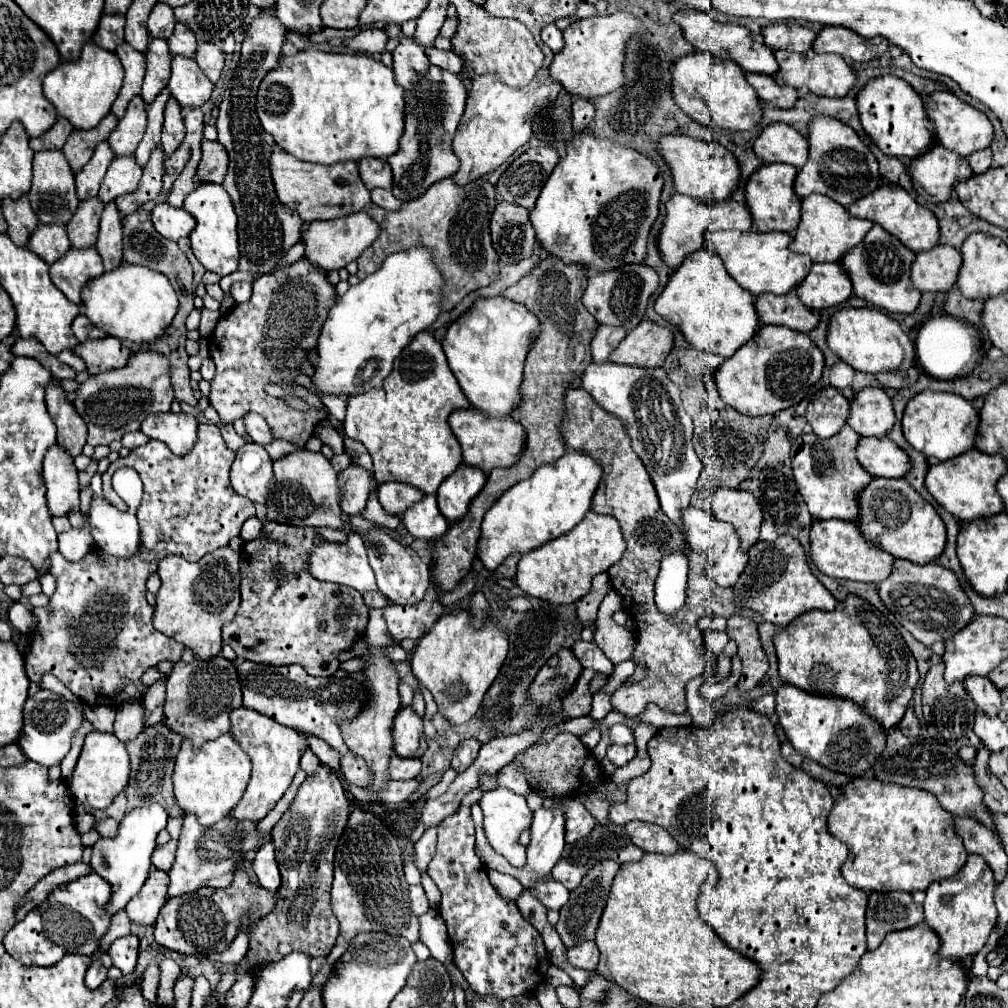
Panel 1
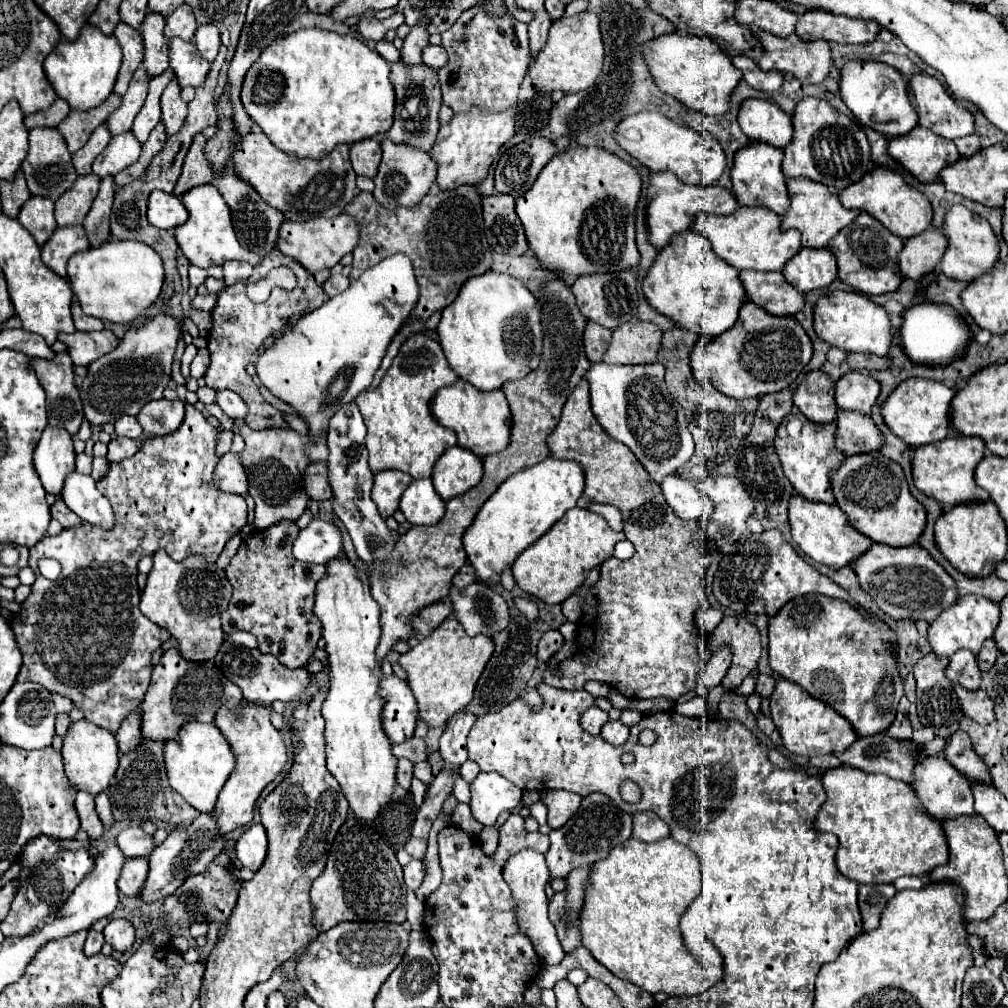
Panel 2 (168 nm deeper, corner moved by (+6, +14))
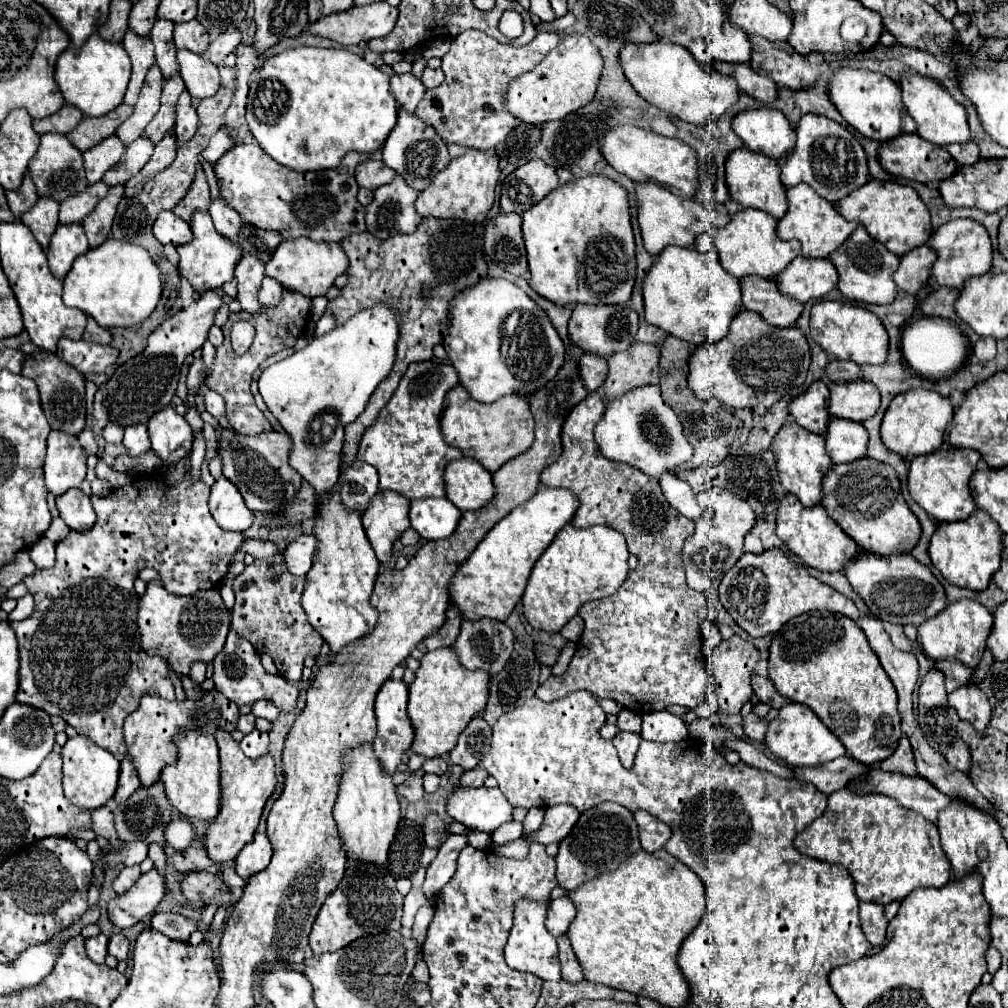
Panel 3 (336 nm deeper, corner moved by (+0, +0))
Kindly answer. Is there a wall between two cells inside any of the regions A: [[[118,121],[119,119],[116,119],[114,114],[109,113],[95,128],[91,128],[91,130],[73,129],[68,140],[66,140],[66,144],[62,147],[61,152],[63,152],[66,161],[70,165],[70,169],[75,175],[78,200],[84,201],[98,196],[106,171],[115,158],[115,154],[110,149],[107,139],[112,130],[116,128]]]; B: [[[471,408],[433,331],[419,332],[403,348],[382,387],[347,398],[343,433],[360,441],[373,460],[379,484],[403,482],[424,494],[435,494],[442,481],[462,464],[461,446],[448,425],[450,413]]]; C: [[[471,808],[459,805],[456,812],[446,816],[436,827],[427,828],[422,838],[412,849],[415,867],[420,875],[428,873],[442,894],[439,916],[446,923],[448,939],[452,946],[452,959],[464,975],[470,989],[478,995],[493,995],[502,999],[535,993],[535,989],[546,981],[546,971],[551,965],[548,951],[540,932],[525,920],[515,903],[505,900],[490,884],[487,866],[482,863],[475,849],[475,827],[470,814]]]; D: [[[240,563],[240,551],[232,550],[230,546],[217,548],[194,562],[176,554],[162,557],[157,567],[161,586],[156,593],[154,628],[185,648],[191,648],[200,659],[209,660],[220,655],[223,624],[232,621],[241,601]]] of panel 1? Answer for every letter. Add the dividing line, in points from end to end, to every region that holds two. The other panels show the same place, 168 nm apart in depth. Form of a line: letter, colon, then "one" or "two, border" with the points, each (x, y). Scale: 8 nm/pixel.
A: two, border (106, 141), (101, 141), (95, 147), (91, 157), (74, 174)
B: one
C: two, border (435, 827), (436, 846), (433, 856), (427, 865), (427, 872)
D: one

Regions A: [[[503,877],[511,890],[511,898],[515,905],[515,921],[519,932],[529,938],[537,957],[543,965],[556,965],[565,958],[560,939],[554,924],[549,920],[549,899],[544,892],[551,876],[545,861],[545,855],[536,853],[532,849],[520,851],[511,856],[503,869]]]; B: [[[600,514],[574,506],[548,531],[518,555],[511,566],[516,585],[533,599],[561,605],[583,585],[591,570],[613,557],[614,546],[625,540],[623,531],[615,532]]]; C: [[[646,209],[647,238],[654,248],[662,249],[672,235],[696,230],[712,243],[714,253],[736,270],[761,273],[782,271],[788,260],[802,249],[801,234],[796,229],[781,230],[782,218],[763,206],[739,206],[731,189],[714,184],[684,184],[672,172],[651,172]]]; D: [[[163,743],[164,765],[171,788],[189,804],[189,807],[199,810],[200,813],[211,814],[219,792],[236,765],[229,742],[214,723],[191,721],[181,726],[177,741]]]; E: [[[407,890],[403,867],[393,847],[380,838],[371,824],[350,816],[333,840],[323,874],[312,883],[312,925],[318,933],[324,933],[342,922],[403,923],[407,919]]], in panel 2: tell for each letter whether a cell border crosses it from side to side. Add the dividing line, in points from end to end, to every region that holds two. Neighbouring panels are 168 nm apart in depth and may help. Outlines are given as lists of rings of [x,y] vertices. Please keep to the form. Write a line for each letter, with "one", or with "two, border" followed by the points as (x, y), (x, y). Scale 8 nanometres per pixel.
A: one
B: one
C: two, border (739, 206), (726, 214), (701, 211), (692, 223), (693, 228)
D: one
E: one

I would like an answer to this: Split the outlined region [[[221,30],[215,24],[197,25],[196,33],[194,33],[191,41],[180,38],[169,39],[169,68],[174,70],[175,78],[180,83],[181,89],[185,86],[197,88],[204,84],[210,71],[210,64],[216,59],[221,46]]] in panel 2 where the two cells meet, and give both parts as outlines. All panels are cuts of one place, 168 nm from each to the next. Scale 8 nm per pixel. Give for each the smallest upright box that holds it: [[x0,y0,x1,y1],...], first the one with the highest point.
[[191,24,221,63],[169,39,210,88]]

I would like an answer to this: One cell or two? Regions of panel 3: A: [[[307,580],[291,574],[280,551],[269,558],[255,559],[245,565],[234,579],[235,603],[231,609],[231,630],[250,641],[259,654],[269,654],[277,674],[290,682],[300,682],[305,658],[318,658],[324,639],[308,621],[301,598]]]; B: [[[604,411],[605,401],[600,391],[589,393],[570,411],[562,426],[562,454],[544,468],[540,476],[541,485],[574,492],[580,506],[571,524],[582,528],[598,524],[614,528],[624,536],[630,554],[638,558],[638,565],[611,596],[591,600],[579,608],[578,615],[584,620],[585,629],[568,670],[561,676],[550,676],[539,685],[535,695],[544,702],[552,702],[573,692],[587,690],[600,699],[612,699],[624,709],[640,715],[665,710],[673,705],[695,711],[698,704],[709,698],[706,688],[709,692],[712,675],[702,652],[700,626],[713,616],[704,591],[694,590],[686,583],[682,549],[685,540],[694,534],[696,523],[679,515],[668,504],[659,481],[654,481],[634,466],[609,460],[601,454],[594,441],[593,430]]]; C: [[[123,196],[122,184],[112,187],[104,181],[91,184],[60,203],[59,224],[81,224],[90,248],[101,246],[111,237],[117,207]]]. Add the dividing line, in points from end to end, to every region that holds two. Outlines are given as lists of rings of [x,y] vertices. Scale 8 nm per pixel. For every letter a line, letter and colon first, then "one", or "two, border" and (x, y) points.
A: one
B: one
C: two, border (109, 187), (106, 194), (81, 223)

